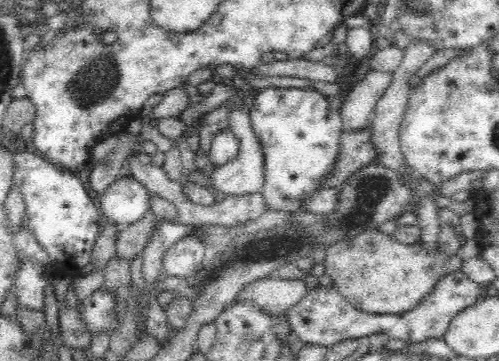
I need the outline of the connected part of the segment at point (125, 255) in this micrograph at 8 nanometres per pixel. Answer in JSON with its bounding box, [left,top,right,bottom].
[113,212,156,260]

